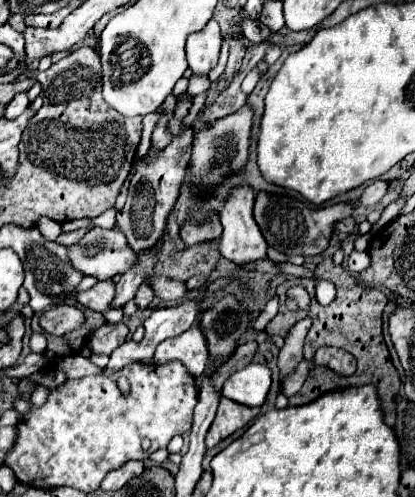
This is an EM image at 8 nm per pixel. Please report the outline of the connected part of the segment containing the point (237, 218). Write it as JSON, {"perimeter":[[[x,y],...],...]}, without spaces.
{"perimeter":[[[237,185],[229,191],[225,205],[221,209],[221,223],[223,223],[223,237],[219,241],[219,253],[233,261],[233,263],[247,263],[255,259],[265,259],[267,255],[267,241],[261,235],[255,219],[253,219],[253,199],[255,191],[251,185]]]}

